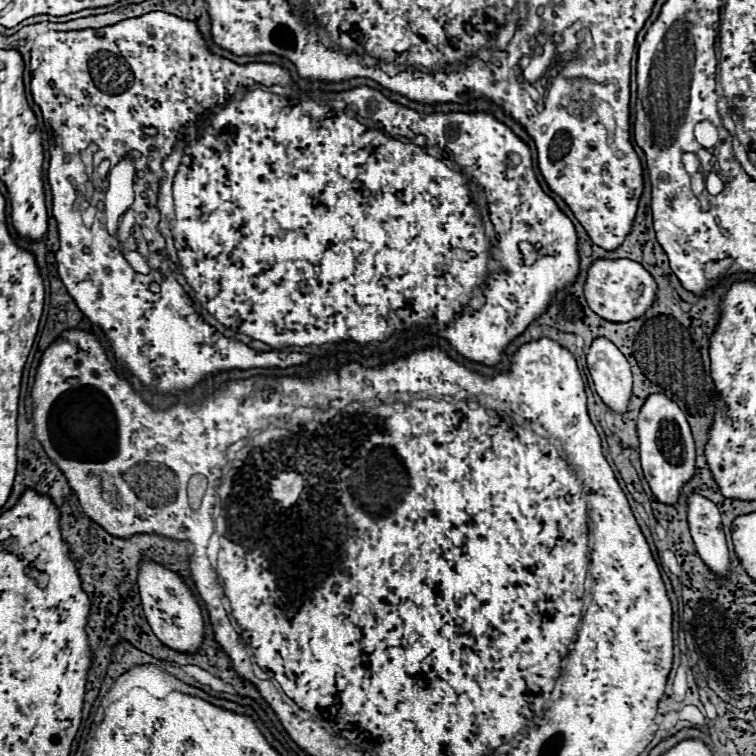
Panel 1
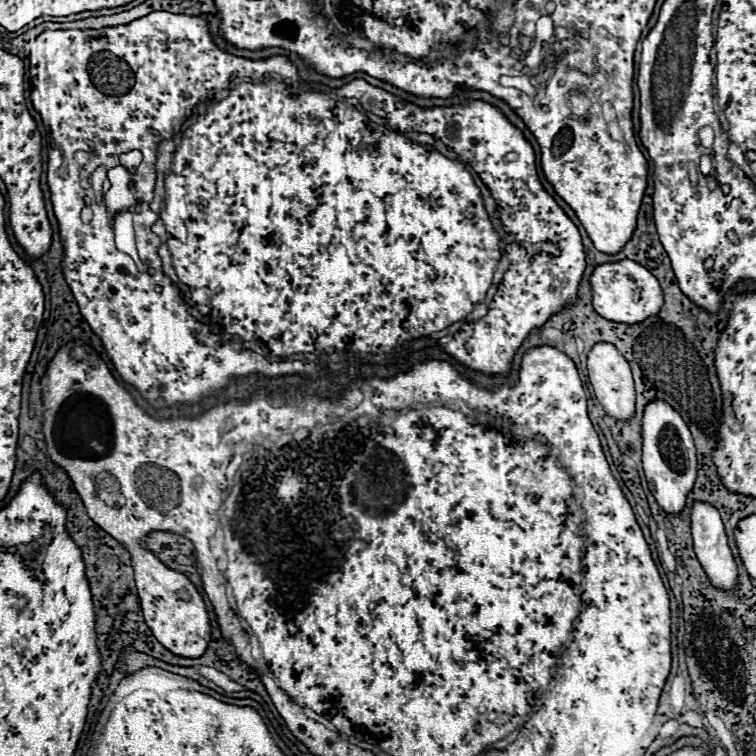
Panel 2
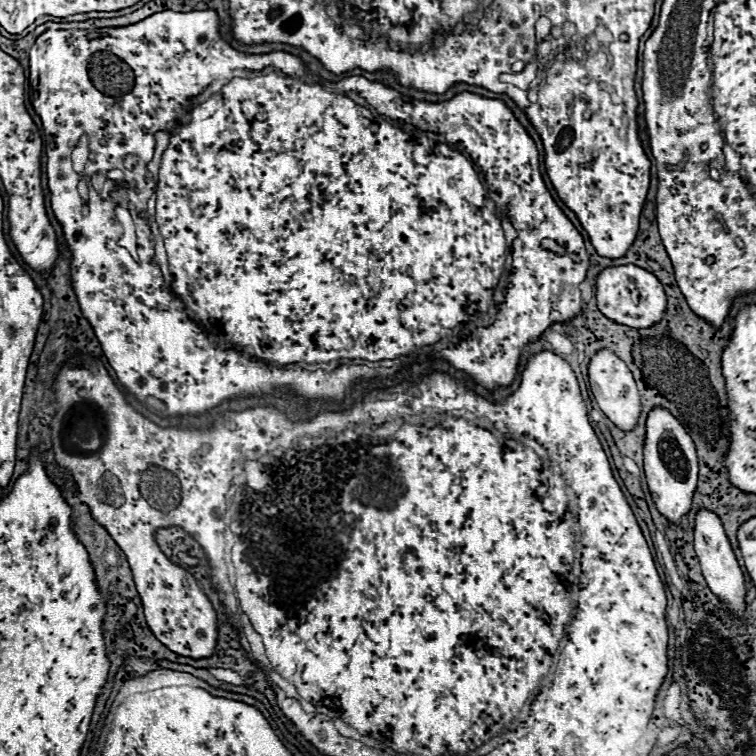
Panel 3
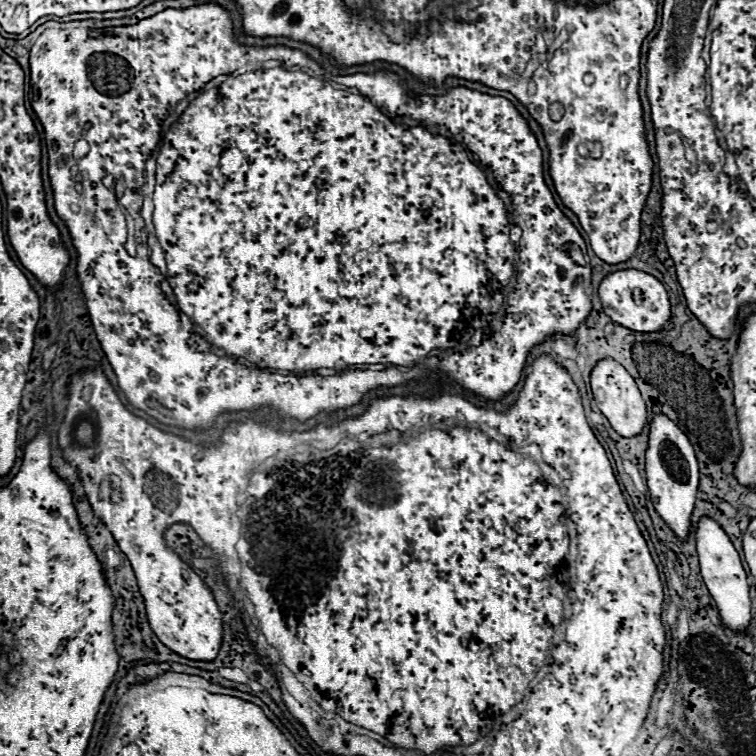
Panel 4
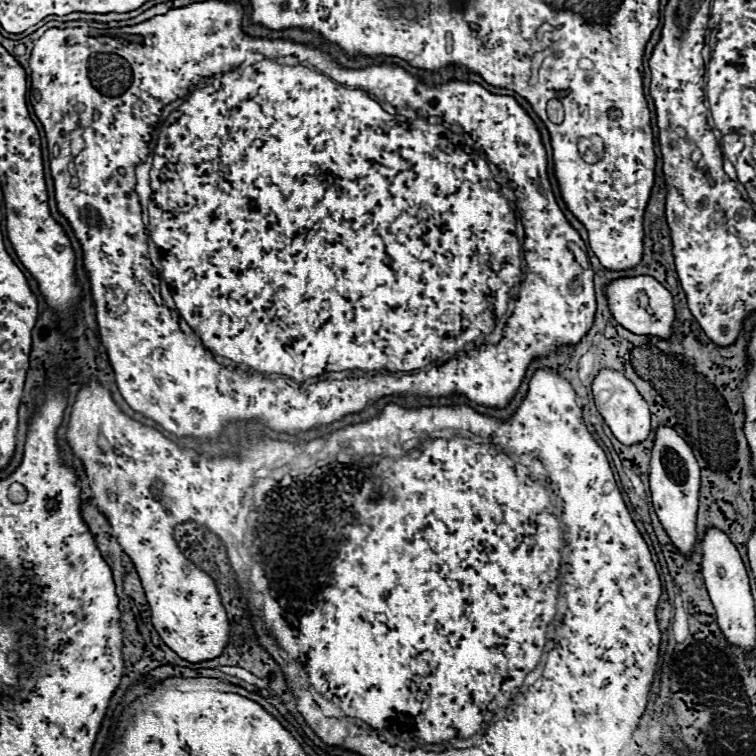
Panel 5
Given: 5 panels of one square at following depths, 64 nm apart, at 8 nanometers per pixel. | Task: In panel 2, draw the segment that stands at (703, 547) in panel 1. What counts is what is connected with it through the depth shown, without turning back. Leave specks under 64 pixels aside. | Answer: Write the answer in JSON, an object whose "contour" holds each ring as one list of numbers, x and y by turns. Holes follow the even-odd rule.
{"contour":[[694,502,694,508,692,508,692,538,694,538,694,552,700,560,706,576,710,578,710,584,718,590,732,592,738,584,738,566,736,566,732,550,728,546,720,514,710,504]]}

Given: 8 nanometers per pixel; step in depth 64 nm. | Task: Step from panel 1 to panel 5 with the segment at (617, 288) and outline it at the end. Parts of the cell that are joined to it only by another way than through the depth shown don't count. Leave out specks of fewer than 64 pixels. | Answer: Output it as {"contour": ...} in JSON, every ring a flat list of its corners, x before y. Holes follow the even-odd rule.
{"contour":[[634,276,634,278,618,278,610,286,606,286,606,296,614,318,630,332,640,336,656,336,660,340,670,340,674,334,676,310,672,294,650,276]]}

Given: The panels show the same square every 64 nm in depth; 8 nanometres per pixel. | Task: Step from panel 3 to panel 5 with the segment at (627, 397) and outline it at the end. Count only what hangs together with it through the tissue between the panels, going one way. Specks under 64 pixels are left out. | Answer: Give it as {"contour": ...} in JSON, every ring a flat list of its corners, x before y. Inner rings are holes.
{"contour":[[600,370,600,374,594,378,592,384,592,394,594,394,594,402,598,412,604,416,606,424,610,426,612,434,624,444,624,446,634,446,640,444,648,438,650,434,650,412,648,412,648,404,646,400,636,392,636,386,626,380,620,372,612,372,612,370]]}

